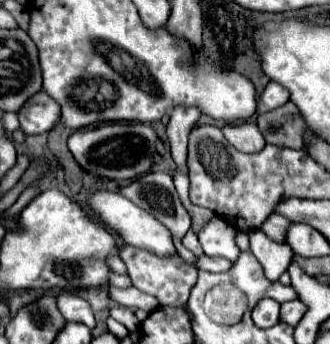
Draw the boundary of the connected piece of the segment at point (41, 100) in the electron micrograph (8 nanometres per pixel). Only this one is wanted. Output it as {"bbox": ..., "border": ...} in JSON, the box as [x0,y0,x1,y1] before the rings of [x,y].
{"bbox":[19,92,61,134],"border":[[[45,92],[35,94],[19,110],[21,130],[25,134],[43,134],[43,132],[49,132],[59,122],[59,118],[61,118],[61,108]]]}

